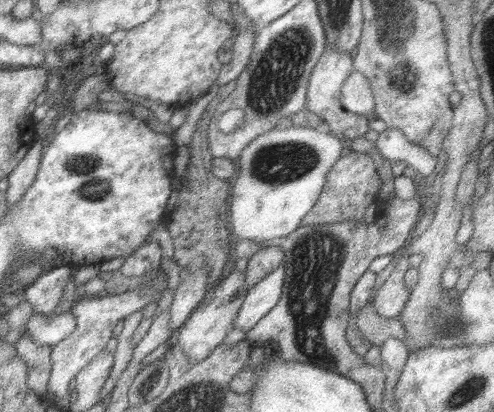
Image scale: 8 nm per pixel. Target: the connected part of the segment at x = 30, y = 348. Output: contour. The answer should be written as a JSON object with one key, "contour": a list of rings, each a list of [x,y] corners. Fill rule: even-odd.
{"contour":[[[28,332],[18,340],[16,352],[26,360],[28,366],[28,390],[36,396],[50,392],[50,378],[54,372],[54,346],[38,344]]]}

